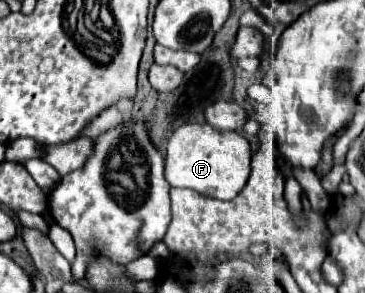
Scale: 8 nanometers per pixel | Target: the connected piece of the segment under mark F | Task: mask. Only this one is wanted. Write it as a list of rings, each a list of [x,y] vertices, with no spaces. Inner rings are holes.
[[[261,107],[261,123],[258,147],[250,149],[248,140],[238,132],[220,132],[210,124],[184,124],[168,140],[166,154],[166,180],[176,188],[190,188],[204,196],[218,200],[232,200],[248,182],[252,158],[264,146],[264,107]]]

